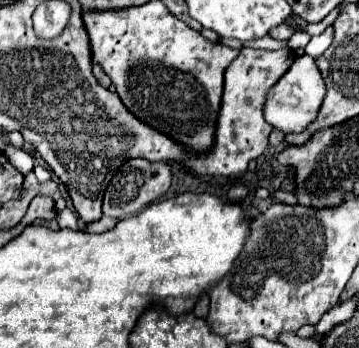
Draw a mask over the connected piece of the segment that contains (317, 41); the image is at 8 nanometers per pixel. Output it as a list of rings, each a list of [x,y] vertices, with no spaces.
[[[327,27],[321,35],[311,37],[311,41],[309,41],[309,45],[305,47],[305,51],[307,51],[307,55],[311,55],[311,57],[319,57],[319,55],[331,45],[331,41],[333,41],[333,29]]]

